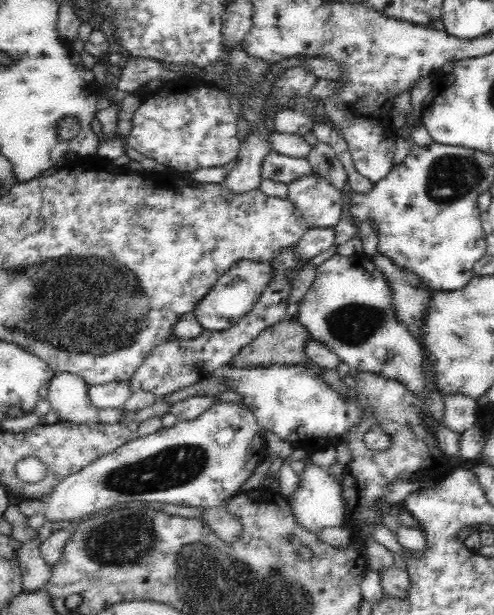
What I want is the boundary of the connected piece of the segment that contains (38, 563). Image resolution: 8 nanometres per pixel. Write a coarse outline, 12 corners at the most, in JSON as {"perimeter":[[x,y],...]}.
{"perimeter":[[38,539],[21,543],[17,561],[22,592],[46,587],[51,567]]}

